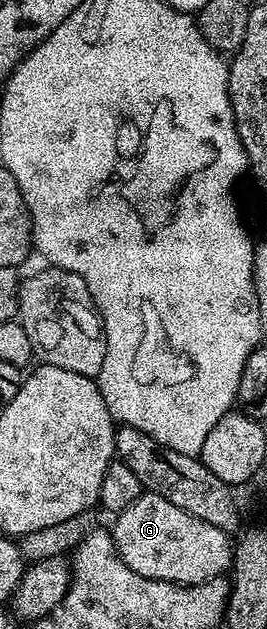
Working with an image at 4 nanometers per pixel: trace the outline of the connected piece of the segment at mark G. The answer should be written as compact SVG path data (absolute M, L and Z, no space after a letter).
M143 491L136 503L123 509L113 520L112 536L118 558L136 571L136 575L177 585L199 585L231 568L232 541L228 534L156 493Z

